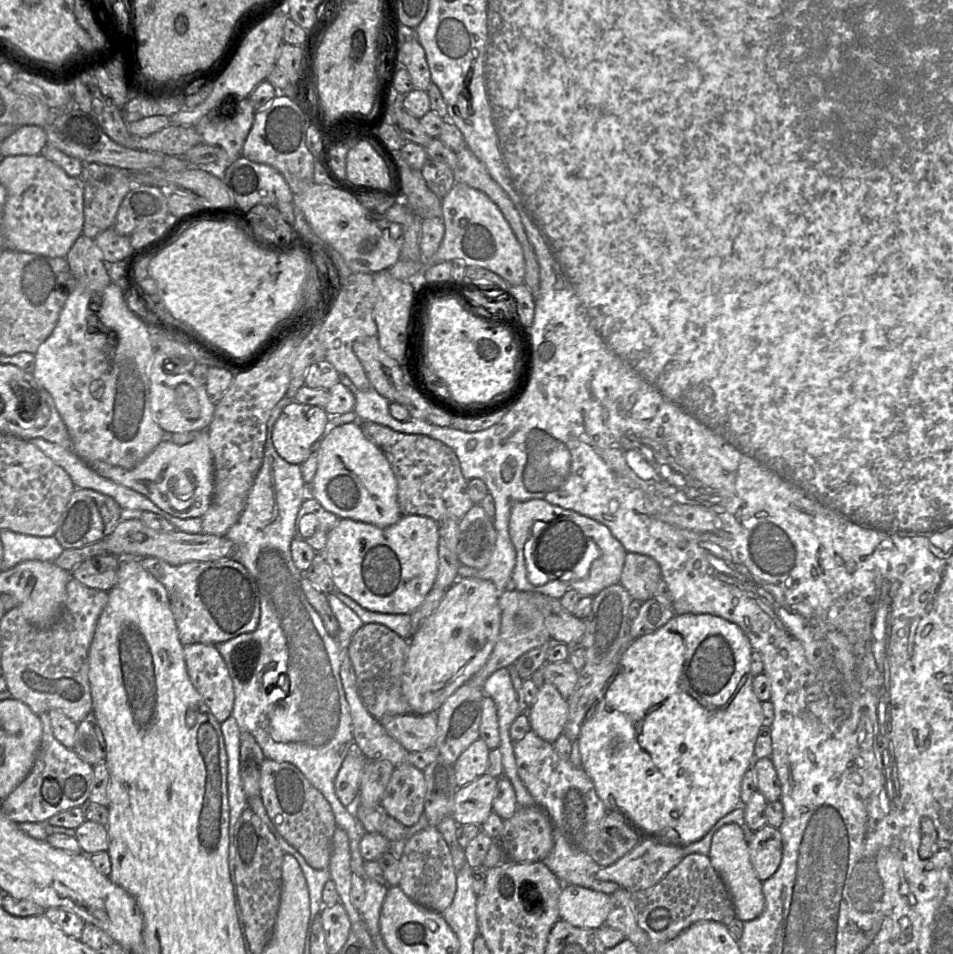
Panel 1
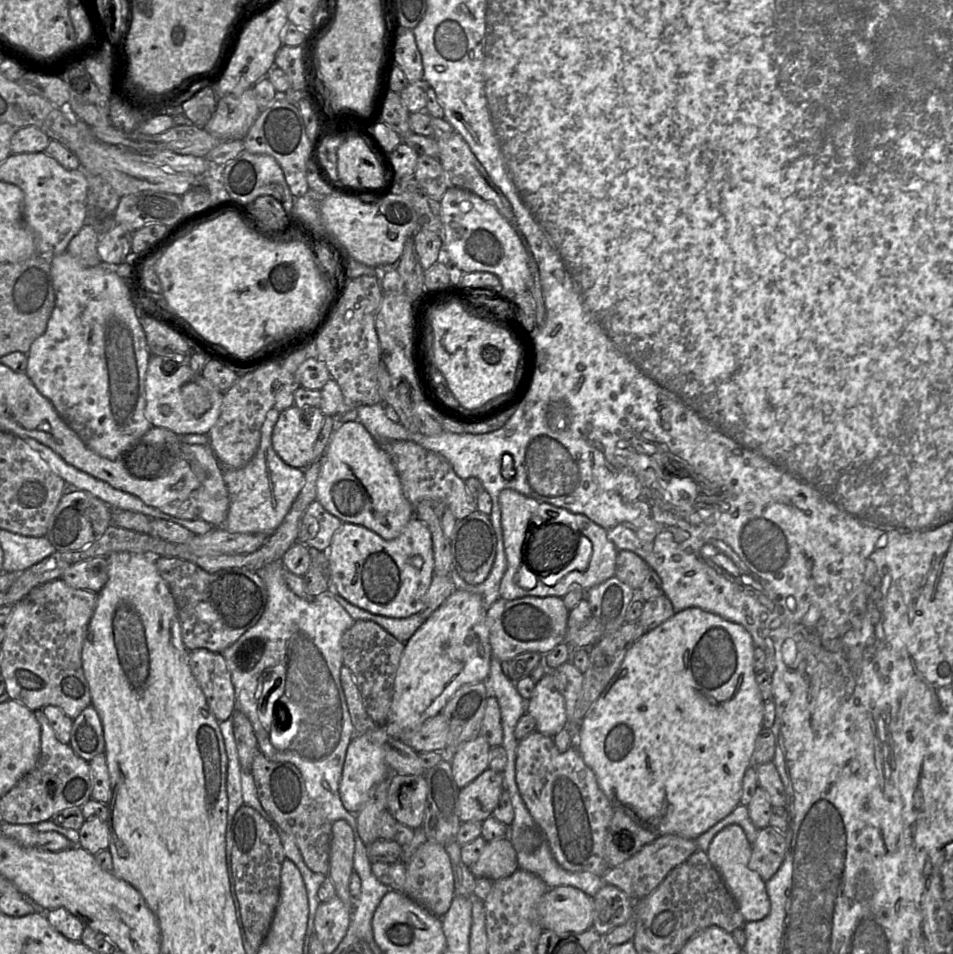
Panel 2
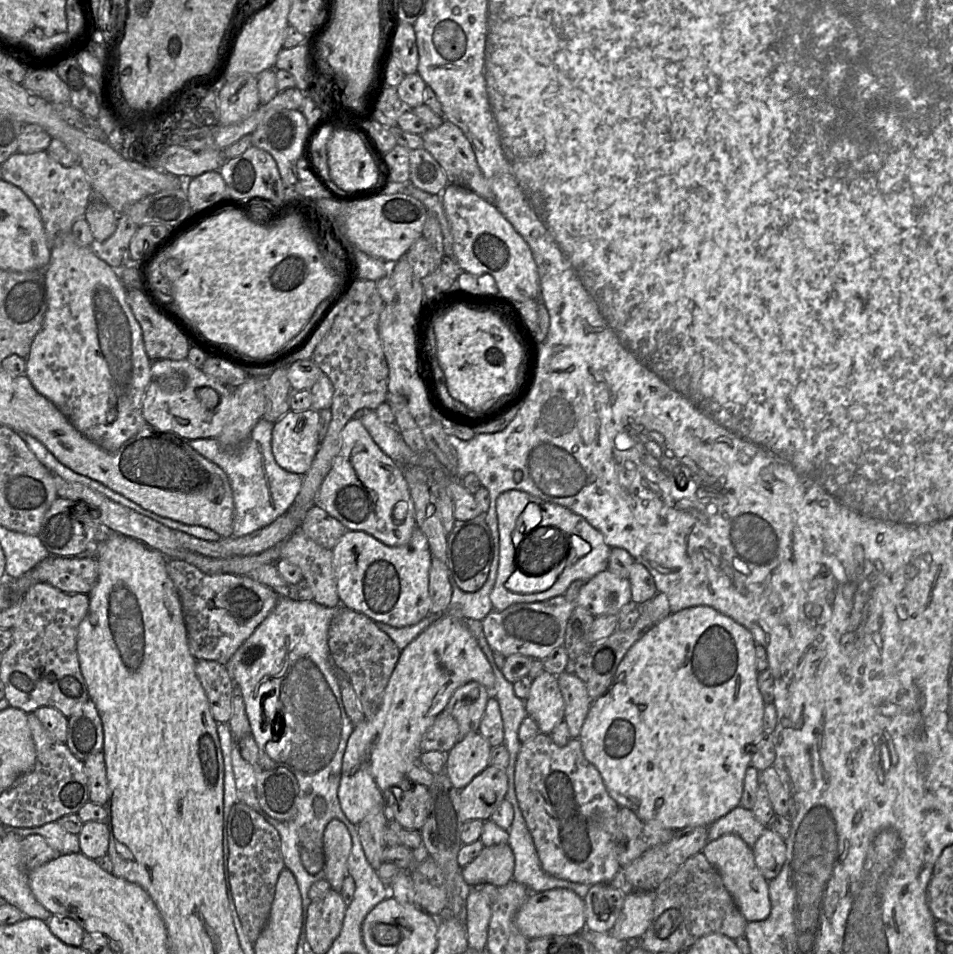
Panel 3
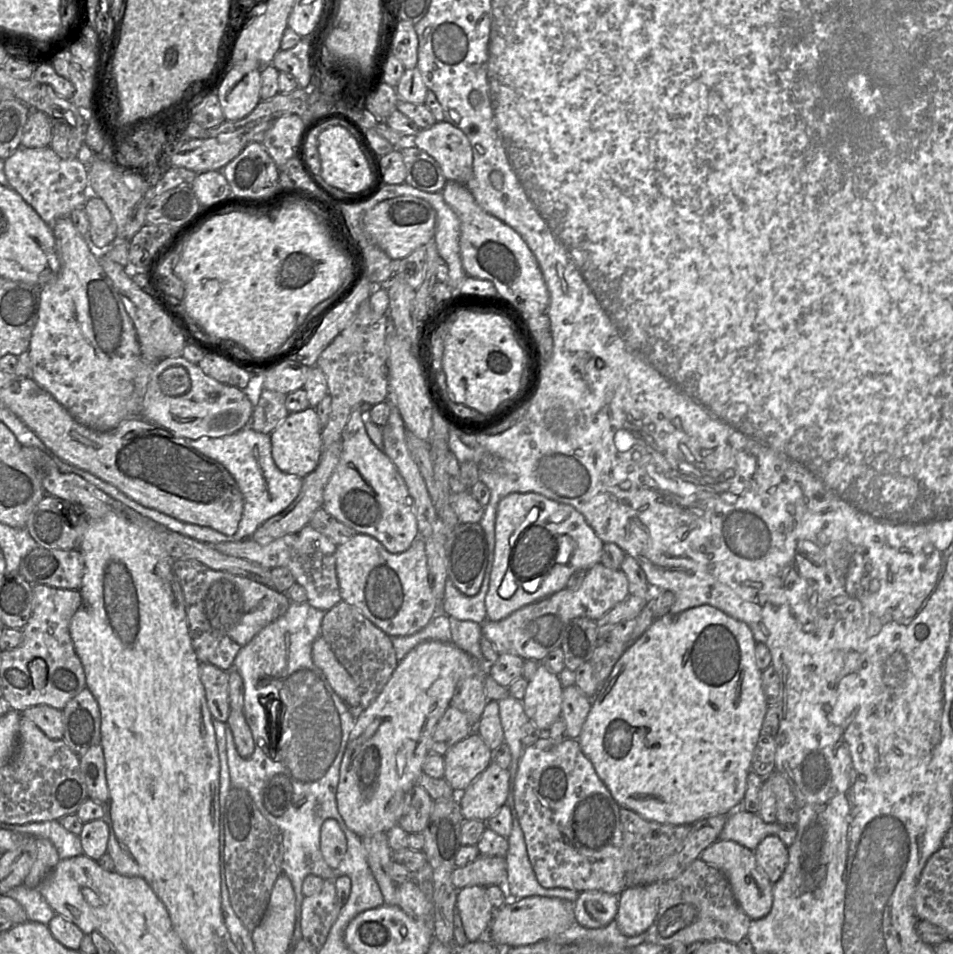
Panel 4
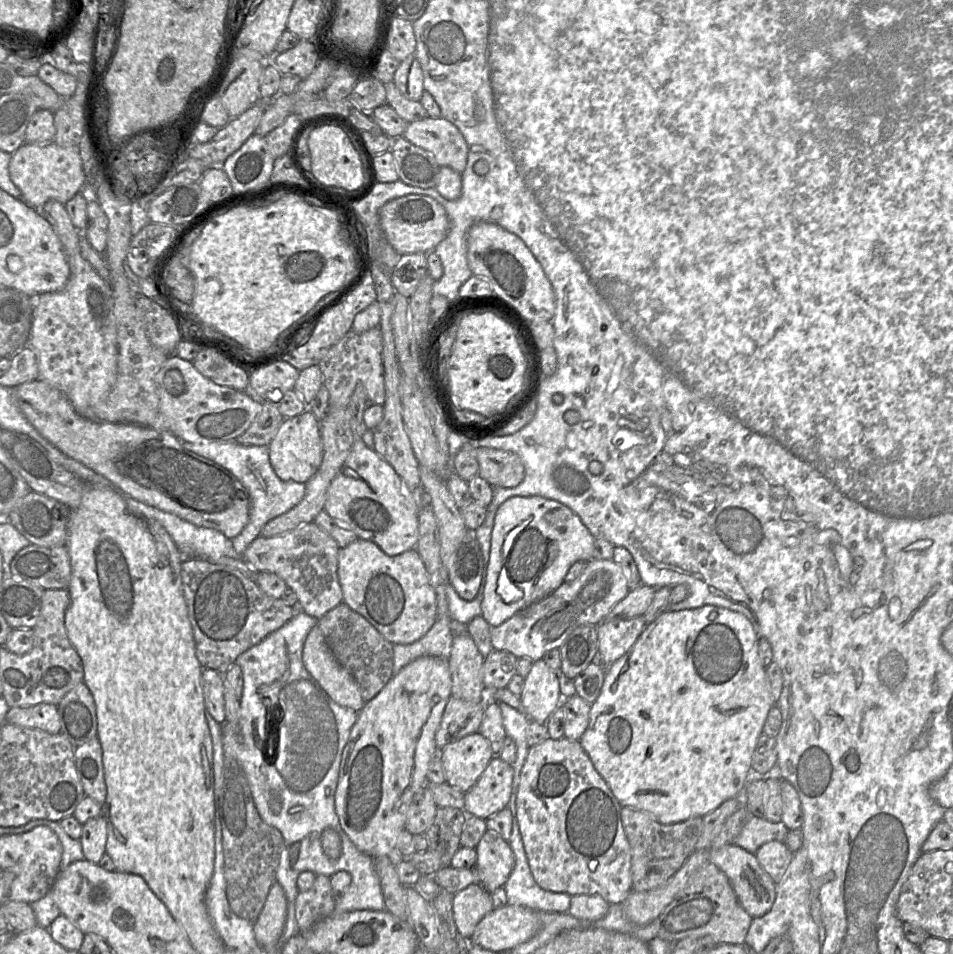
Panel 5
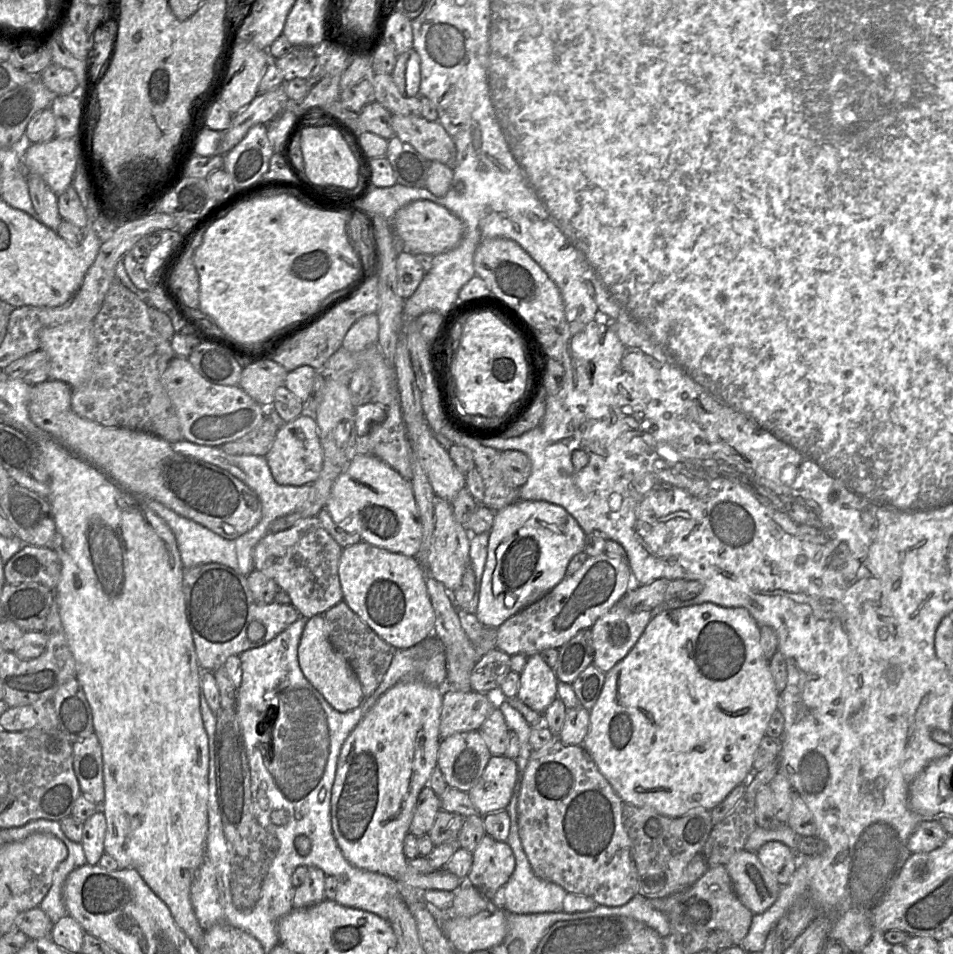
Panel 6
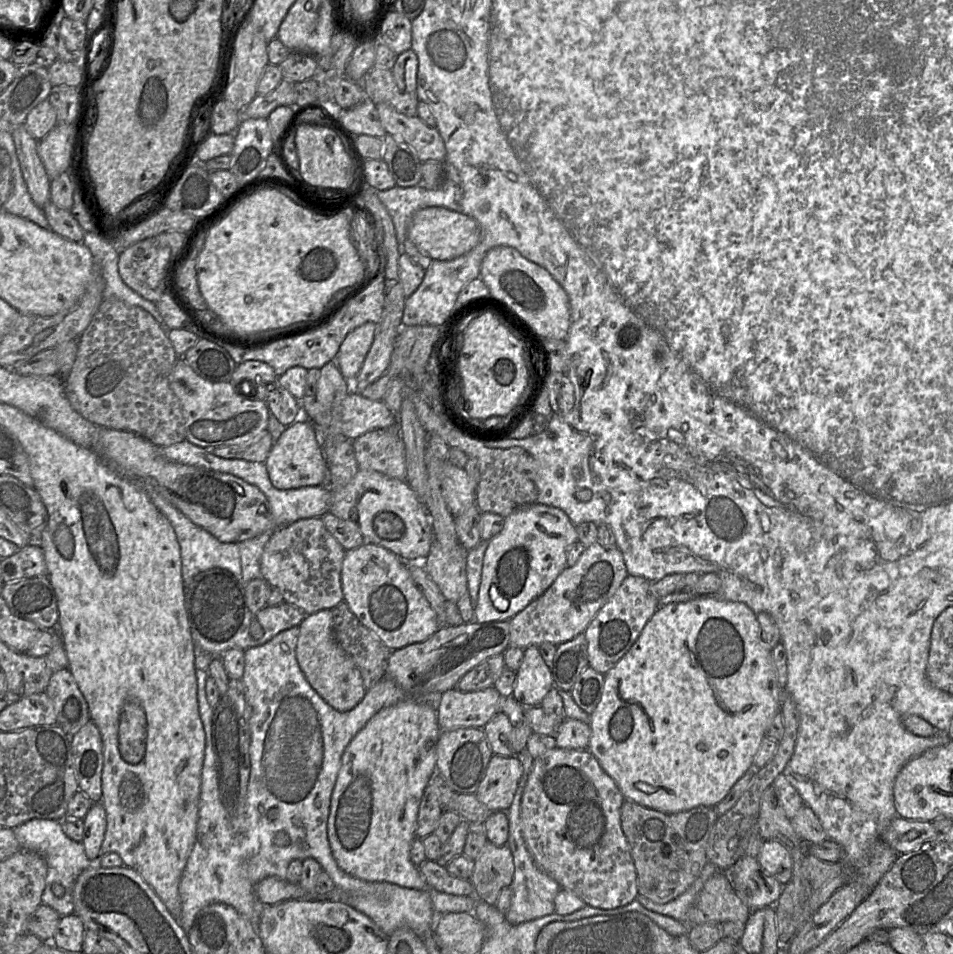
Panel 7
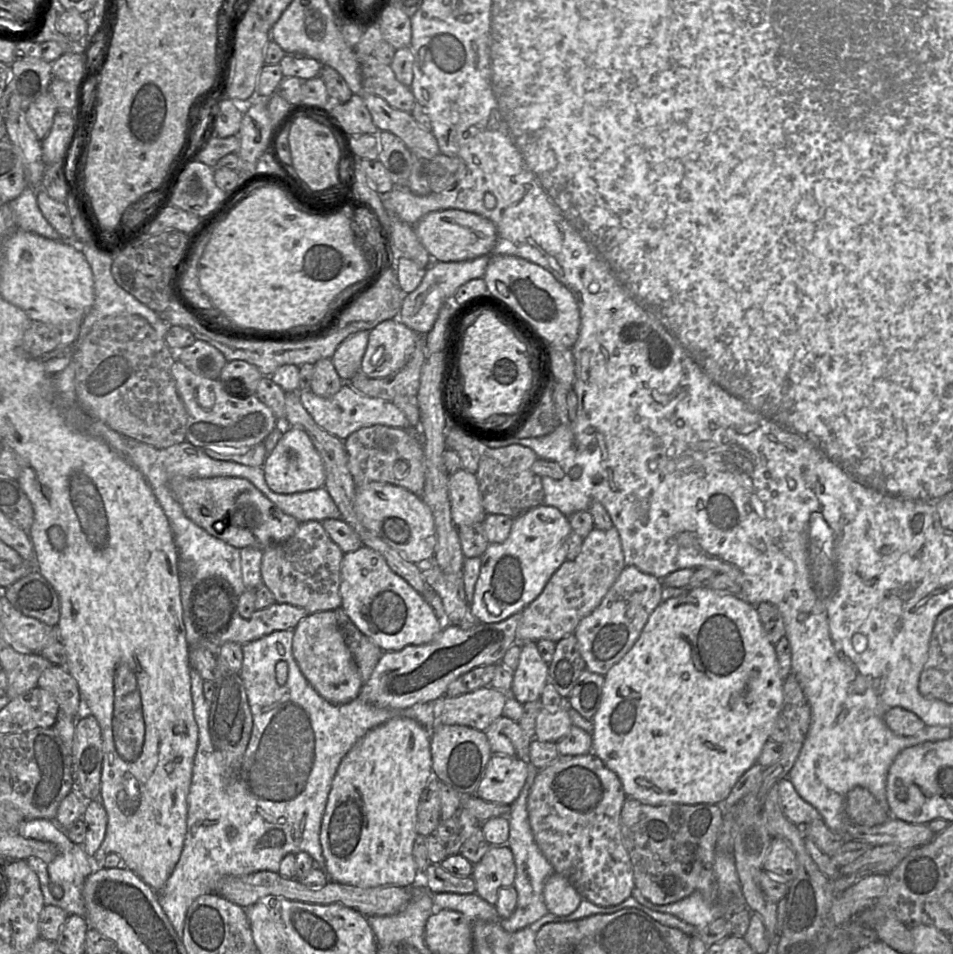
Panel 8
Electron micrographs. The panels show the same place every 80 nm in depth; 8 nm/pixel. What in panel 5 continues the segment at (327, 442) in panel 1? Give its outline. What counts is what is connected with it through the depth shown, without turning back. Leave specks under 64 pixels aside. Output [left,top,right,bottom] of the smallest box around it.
[324,384,419,556]

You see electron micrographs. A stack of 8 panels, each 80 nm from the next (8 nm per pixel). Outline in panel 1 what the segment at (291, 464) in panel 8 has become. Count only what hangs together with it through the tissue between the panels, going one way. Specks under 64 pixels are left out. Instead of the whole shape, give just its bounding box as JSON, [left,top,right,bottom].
[272,400,329,465]

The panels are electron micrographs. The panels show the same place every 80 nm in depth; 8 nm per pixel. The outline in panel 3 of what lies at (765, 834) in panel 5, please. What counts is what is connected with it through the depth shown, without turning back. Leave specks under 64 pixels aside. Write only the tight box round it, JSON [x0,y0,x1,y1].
[708,805,766,849]

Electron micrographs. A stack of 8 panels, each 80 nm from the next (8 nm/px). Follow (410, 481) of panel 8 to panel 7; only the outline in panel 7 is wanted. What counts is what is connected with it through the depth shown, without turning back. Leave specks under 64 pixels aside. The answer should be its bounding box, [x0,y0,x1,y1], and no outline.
[353,422,406,481]

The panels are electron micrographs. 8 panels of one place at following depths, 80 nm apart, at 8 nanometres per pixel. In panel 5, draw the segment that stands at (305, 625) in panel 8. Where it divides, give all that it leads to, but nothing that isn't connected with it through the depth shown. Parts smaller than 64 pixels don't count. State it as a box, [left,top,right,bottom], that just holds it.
[302,625,365,712]

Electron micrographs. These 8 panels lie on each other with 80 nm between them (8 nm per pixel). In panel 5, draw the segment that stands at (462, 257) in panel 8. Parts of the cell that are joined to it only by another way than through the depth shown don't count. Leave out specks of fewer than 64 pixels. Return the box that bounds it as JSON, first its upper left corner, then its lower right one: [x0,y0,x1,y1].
[379,194,450,255]

